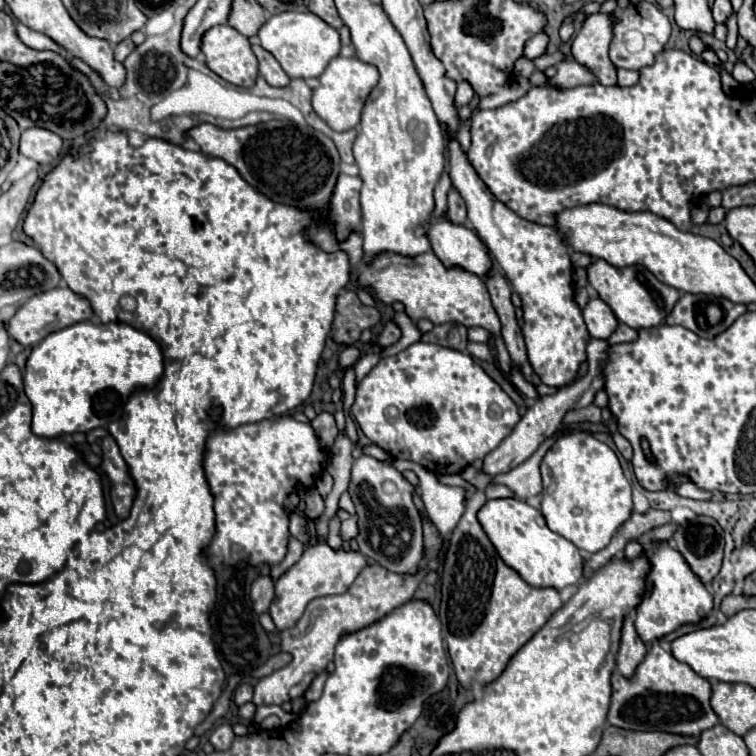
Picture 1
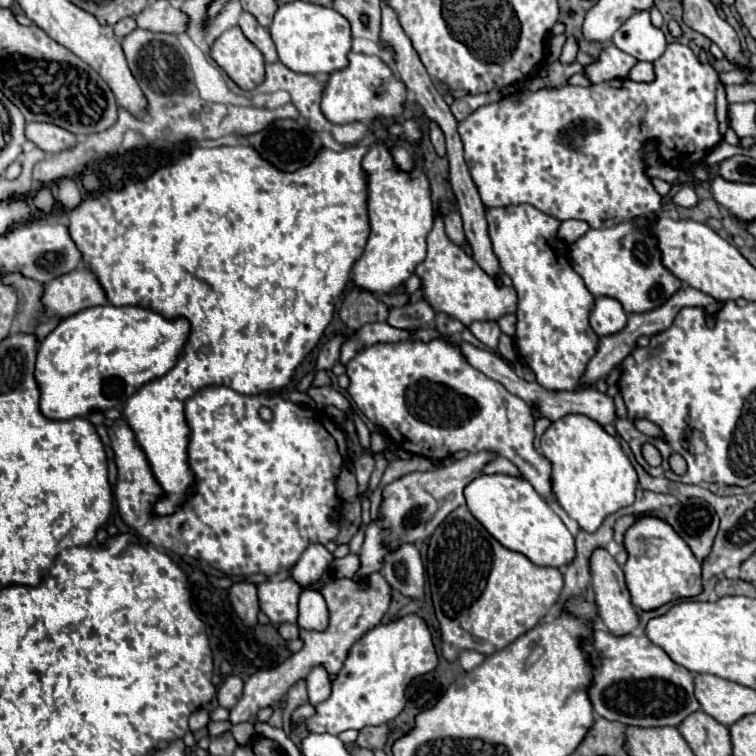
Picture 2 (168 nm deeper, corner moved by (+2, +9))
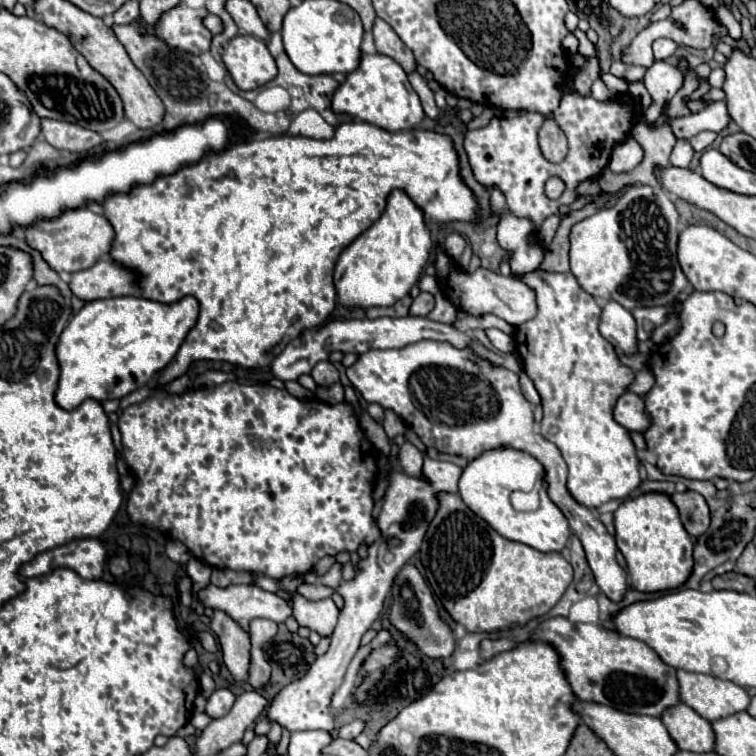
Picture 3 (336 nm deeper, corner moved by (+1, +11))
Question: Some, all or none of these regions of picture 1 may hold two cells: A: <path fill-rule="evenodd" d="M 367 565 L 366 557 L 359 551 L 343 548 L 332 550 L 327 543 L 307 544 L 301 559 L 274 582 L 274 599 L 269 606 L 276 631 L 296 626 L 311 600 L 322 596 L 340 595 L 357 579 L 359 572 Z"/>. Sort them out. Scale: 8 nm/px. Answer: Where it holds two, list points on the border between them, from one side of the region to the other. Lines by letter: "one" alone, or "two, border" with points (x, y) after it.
A: one

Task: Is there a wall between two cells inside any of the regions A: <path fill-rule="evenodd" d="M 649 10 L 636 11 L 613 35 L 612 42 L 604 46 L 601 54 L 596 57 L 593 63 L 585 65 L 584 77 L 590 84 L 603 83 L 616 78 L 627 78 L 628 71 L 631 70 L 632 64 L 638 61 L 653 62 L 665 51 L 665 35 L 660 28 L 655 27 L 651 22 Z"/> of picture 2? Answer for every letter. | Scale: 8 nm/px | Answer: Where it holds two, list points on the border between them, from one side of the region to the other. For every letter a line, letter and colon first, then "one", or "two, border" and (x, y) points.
A: two, border (611, 43), (625, 52), (638, 60)

